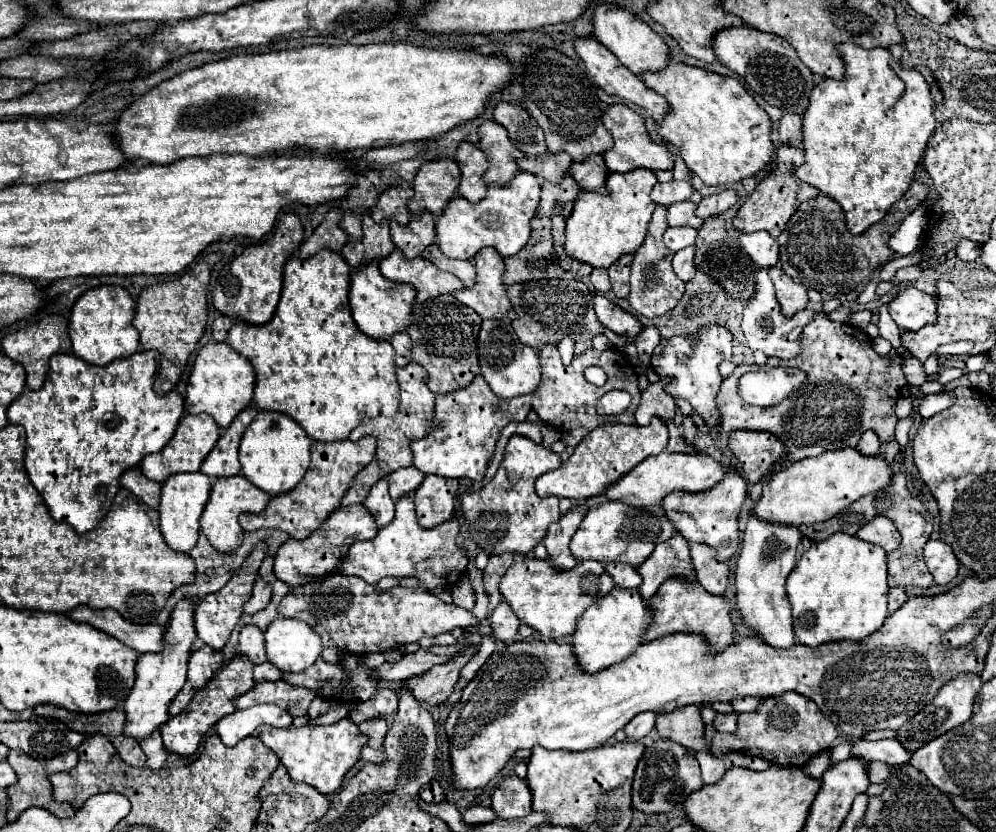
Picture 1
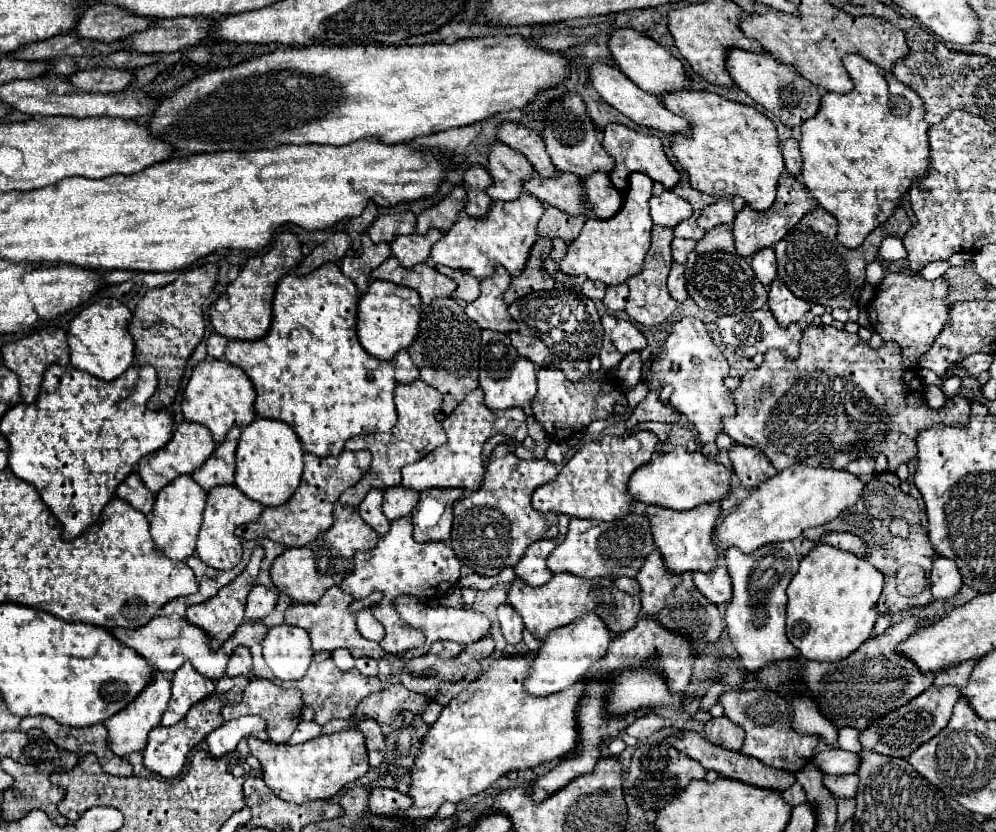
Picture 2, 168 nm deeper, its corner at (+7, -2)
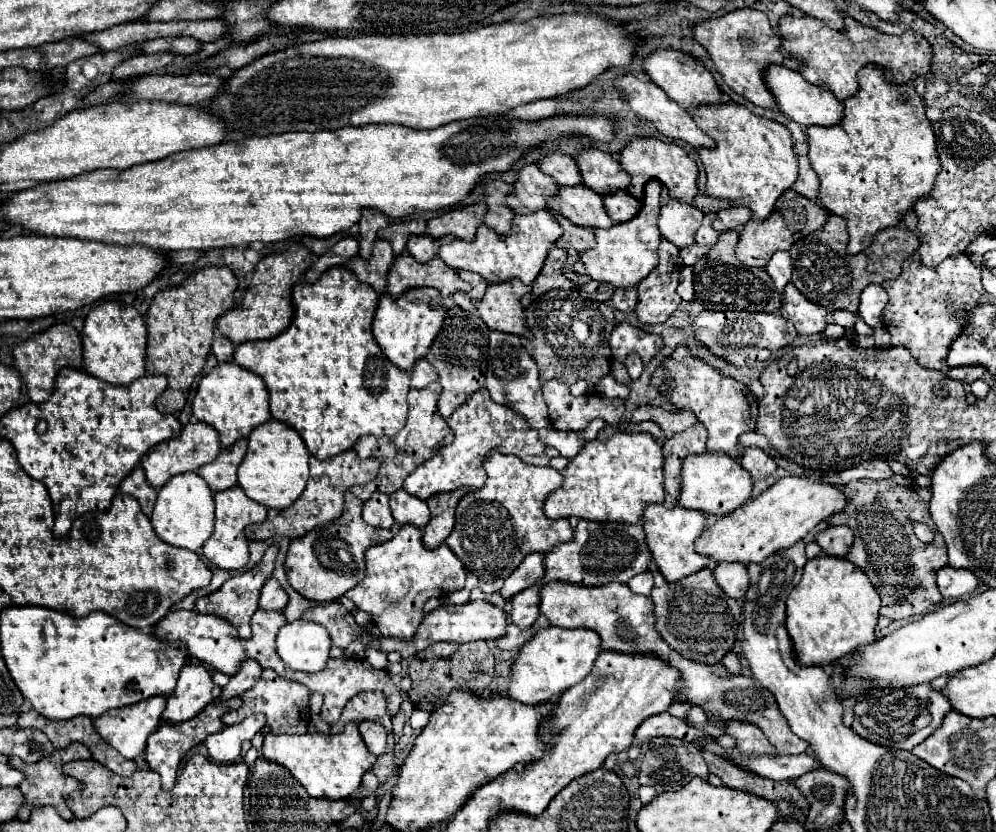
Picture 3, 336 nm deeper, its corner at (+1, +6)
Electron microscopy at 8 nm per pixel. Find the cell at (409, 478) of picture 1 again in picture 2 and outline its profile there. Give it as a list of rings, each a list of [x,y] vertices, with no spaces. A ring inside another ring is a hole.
[[[404,486],[384,490],[384,516],[390,522],[398,518],[408,518],[418,502],[418,496],[420,496],[418,492]]]

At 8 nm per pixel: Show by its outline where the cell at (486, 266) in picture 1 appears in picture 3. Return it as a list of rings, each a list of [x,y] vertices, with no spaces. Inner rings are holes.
[[[512,278],[508,282],[490,284],[484,298],[474,302],[474,306],[490,330],[526,336],[528,326],[526,326],[520,298],[528,290],[530,286],[522,284],[518,278]]]

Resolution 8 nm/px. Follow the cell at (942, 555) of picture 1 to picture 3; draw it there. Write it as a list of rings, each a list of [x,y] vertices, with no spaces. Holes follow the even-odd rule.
[[[942,566],[936,572],[936,578],[938,578],[938,590],[948,600],[956,600],[966,594],[972,594],[978,586],[978,578],[970,570],[964,570],[964,568],[958,570],[952,566]]]

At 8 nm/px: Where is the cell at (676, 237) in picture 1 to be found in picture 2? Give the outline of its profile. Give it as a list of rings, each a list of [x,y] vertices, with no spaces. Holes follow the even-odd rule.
[[[674,238],[674,240],[672,240],[672,256],[674,256],[674,260],[676,260],[678,264],[684,264],[686,258],[688,258],[688,254],[690,254],[690,250],[692,250],[694,246],[696,246],[696,242],[692,242],[692,240]]]

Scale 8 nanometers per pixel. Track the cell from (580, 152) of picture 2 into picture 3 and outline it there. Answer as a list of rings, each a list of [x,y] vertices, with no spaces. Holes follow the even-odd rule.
[[[584,148],[582,154],[574,156],[574,160],[582,174],[582,182],[598,194],[626,188],[630,182],[628,172],[622,170],[620,162],[598,148]]]

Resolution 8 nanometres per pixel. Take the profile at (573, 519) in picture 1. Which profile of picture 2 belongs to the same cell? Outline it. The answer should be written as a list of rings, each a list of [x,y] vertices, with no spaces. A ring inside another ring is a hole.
[[[540,540],[528,546],[526,554],[520,558],[518,566],[514,568],[516,578],[526,582],[528,586],[542,586],[546,580],[550,580],[552,572],[546,568],[546,558],[554,548],[556,540]]]

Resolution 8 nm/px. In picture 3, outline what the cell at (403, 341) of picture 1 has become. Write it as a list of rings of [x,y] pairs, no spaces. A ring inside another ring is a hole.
[[[426,358],[416,360],[416,364],[410,372],[410,386],[412,388],[424,388],[434,380],[436,380],[436,370],[432,368],[432,364]]]

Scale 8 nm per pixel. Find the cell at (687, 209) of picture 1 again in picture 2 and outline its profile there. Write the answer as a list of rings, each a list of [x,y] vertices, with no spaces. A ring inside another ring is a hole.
[[[696,210],[694,214],[692,214],[692,218],[688,218],[686,222],[680,222],[676,228],[674,228],[674,236],[678,236],[678,238],[688,238],[688,240],[700,240],[706,232],[704,230],[700,230],[698,226],[696,226],[696,220],[698,220],[698,216],[702,214],[702,210]]]

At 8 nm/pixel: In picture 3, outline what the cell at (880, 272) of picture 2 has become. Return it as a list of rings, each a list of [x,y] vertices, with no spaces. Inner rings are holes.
[[[870,284],[862,290],[862,296],[860,296],[860,308],[858,308],[858,314],[864,318],[864,322],[872,328],[876,326],[882,326],[880,318],[882,318],[882,310],[888,302],[888,294],[886,290],[880,286],[880,284]]]

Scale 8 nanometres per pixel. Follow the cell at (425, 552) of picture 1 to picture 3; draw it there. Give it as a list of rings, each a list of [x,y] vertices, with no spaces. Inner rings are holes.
[[[404,524],[392,540],[366,550],[366,576],[344,596],[350,598],[356,608],[366,610],[374,616],[372,622],[380,628],[382,636],[402,642],[414,642],[414,636],[422,622],[426,600],[460,590],[464,588],[464,582],[466,570],[446,544],[430,550],[422,544],[420,528]]]

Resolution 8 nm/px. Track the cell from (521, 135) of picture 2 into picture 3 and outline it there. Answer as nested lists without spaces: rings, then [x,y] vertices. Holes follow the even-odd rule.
[[[548,150],[540,162],[538,162],[538,168],[552,176],[558,184],[564,184],[564,186],[574,186],[574,184],[582,184],[582,178],[580,178],[580,172],[578,172],[578,166],[576,162],[572,160],[572,156],[564,154],[562,150]]]

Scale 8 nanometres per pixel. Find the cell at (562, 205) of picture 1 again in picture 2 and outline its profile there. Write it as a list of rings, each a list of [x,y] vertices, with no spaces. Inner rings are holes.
[[[546,206],[546,212],[538,224],[538,236],[544,238],[562,238],[564,242],[572,242],[574,238],[578,238],[582,226],[586,222],[586,216],[568,216],[562,210],[554,208],[554,206]]]

